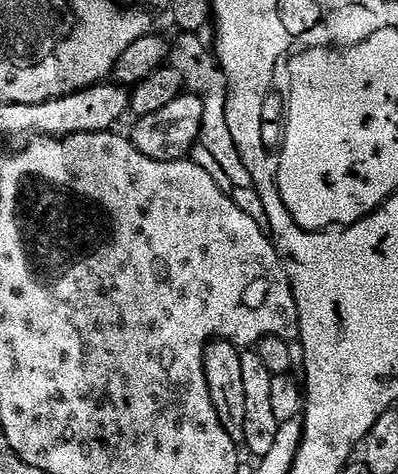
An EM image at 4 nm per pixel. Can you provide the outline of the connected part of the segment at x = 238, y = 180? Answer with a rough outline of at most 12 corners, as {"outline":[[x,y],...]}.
{"outline":[[197,34],[172,41],[168,67],[203,102],[200,147],[233,188],[252,188],[227,126],[229,83]]}

